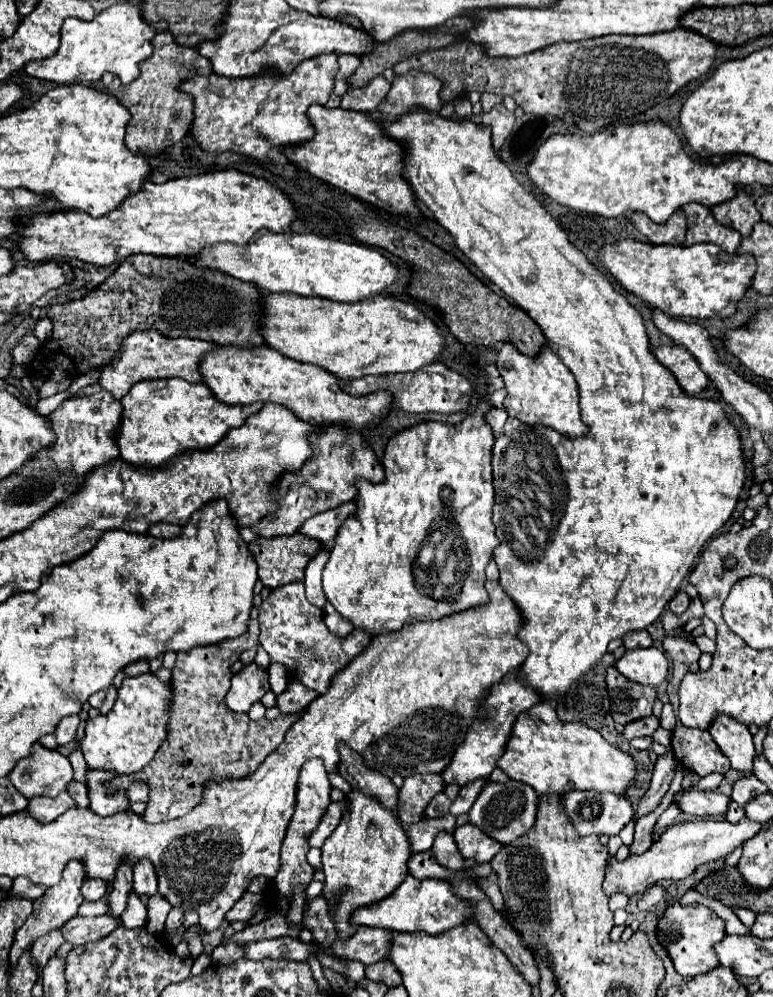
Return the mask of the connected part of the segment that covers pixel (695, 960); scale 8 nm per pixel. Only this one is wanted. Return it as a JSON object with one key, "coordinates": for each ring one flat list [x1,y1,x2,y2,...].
{"coordinates":[[679,901,671,903,663,917,657,923,659,943,667,949,675,971,683,977,697,977,719,965,713,945,725,937,725,923,705,905,681,905]]}

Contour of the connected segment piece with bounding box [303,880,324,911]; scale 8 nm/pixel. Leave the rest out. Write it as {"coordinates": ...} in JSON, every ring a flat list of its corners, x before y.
{"coordinates":[[314,880,309,884,309,886,305,890,306,900,303,906,304,911,306,911,309,908,309,902,312,899,321,895,323,887,324,887,324,883,317,880]]}

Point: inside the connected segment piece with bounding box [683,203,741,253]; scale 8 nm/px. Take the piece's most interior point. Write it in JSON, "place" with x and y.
{"place":[703,228]}

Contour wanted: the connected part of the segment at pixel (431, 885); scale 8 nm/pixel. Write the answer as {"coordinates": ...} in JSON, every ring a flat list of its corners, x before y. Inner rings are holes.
{"coordinates":[[407,875,405,881,389,897,381,899,381,903,373,903,373,907,361,907,361,911,353,911,353,923,357,923,357,925,387,927,387,929,399,931,399,933,423,931,429,935,437,935,467,919,473,919,471,905,457,899,447,881,441,881,441,879,419,881,411,875]]}

